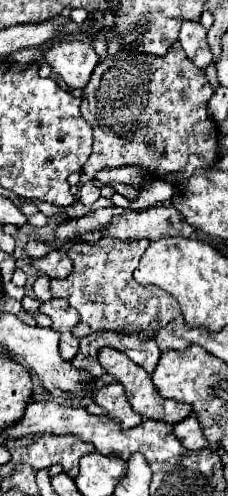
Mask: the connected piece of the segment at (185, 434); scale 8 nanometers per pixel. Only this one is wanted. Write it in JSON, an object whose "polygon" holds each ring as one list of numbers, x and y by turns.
{"polygon":[[189,414,183,422,175,424,175,436,181,440,181,444,189,450,203,450,209,446,207,438,203,436,203,428,197,420,197,414]]}

